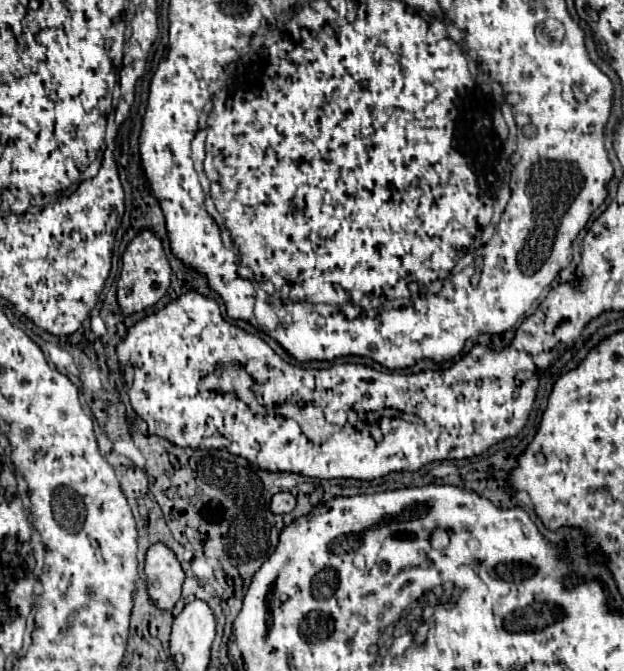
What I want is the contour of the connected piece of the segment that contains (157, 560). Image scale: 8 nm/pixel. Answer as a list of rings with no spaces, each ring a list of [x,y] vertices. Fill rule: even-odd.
[[[153,544],[147,550],[145,560],[147,590],[153,604],[161,610],[173,610],[181,598],[181,588],[185,582],[185,572],[171,548],[165,544]]]

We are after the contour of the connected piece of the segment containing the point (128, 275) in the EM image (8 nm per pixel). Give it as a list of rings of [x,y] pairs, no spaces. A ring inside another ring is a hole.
[[[151,232],[139,234],[123,254],[123,272],[117,288],[117,302],[121,306],[121,312],[125,316],[131,316],[155,306],[165,296],[169,288],[169,278],[171,278],[171,266],[165,258],[159,238],[155,238]]]

